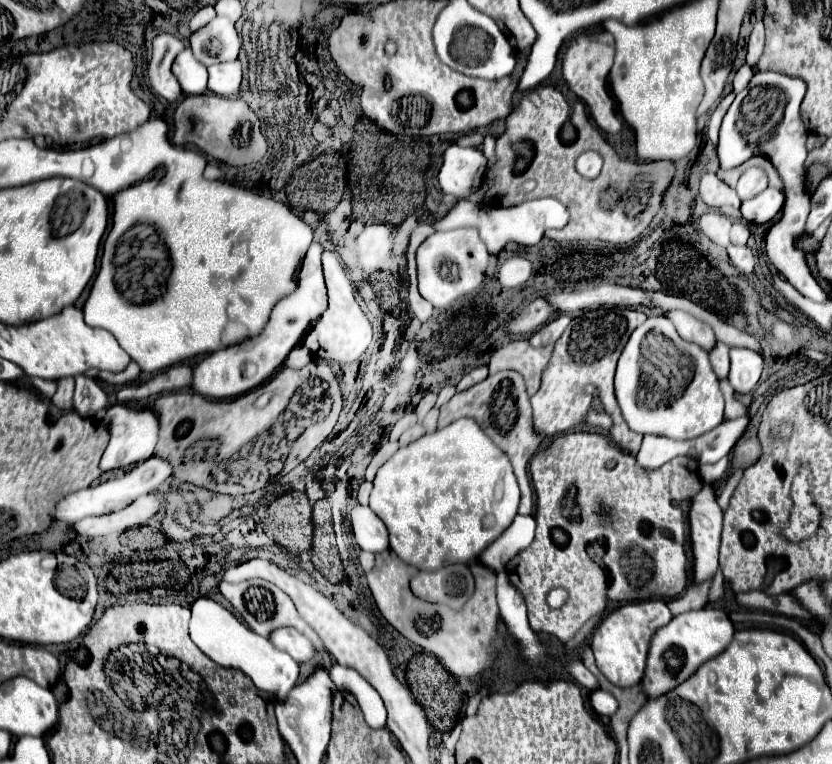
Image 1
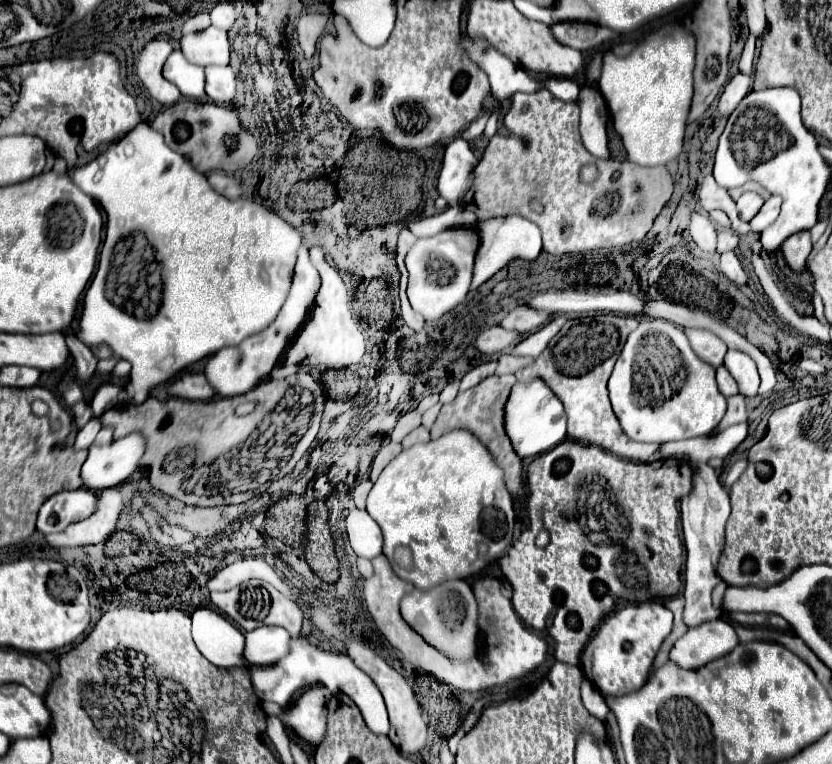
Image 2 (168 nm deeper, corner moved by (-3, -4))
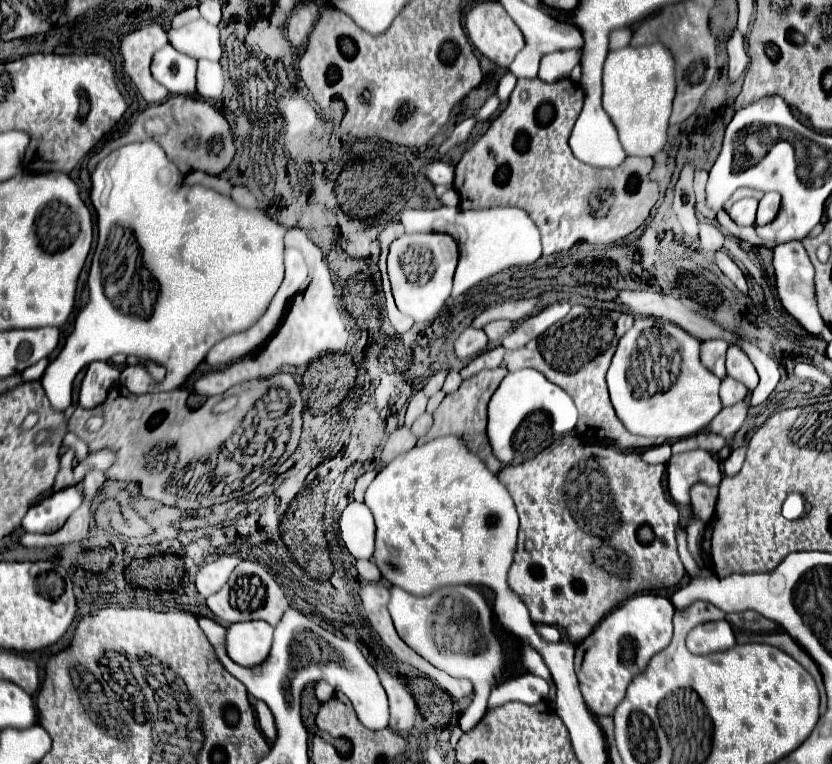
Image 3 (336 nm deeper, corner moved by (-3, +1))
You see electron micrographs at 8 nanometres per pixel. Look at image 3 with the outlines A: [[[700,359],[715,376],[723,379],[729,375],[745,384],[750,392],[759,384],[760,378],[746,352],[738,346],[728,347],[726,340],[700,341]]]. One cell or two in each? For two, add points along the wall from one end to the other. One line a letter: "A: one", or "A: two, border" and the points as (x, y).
A: two, border (728, 347), (725, 353), (725, 371), (727, 374)

